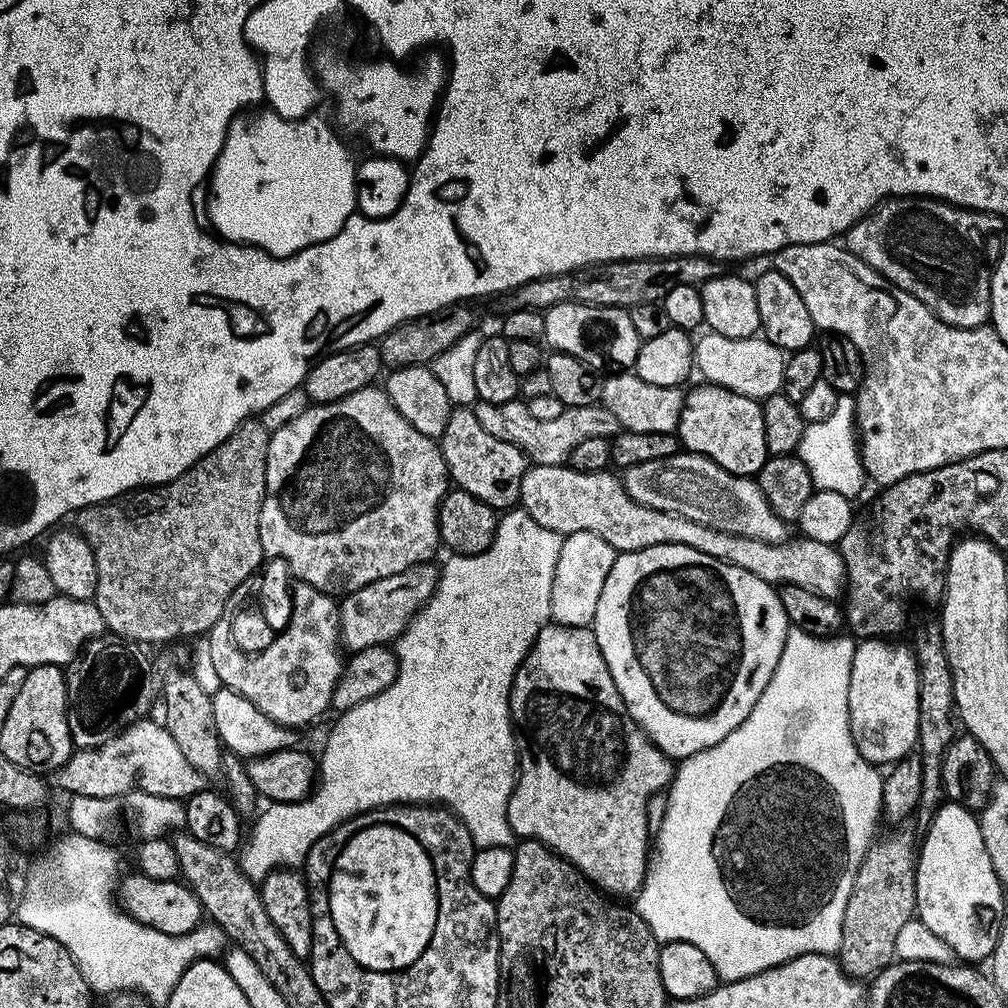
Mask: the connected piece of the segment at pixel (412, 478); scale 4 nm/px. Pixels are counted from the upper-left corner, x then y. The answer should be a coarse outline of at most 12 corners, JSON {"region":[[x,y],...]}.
{"region":[[380,386],[268,437],[265,557],[343,598],[429,563],[450,491]]}

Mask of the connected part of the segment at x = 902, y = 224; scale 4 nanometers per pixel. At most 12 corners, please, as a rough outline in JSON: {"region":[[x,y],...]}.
{"region":[[889,198],[846,247],[942,322],[992,311],[1000,219]]}

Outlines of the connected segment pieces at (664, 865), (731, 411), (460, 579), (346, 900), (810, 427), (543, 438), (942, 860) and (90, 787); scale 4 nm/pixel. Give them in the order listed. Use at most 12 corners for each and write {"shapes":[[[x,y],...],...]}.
{"shapes":[[[789,627],[634,907],[721,981],[836,954],[884,776]],[[700,382],[676,432],[735,476],[769,457],[761,401]],[[516,506],[452,554],[339,717],[318,783],[238,856],[299,869],[353,816],[447,808],[513,843],[508,695],[560,533]],[[388,822],[342,842],[328,897],[350,958],[370,930],[409,968],[442,901],[432,863]],[[855,395],[805,423],[796,447],[817,489],[856,498],[860,460]],[[517,398],[471,405],[478,426],[532,464],[564,464],[585,438],[612,438],[618,418],[599,403],[550,422]],[[937,808],[915,915],[961,961],[987,961],[1006,919],[979,819]],[[148,716],[49,773],[70,796],[181,800],[207,777]]]}

